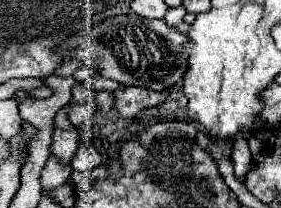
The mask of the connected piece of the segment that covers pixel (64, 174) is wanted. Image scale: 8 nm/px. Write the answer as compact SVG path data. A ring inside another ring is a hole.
M56 155L48 157L46 167L42 169L42 177L40 177L42 189L56 189L56 187L64 185L68 181L70 173L72 173L72 165L60 163Z

